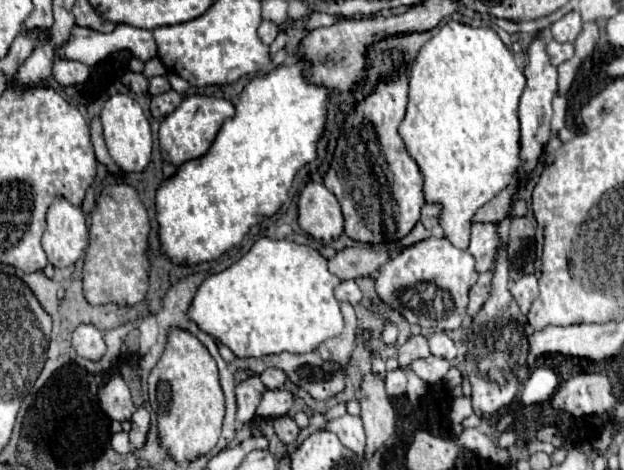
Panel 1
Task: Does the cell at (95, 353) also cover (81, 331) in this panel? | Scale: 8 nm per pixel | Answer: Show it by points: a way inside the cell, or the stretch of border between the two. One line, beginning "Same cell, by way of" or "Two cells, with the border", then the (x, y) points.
Same cell, by way of (92, 351)

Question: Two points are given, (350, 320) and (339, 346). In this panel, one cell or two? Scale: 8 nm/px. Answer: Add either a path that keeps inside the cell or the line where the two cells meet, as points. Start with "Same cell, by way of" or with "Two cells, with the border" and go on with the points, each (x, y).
Same cell, by way of (349, 335)

